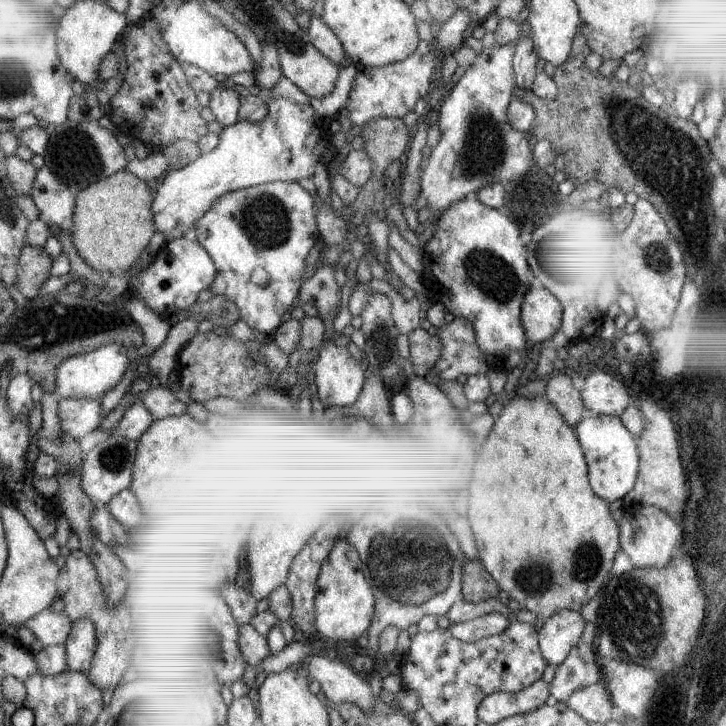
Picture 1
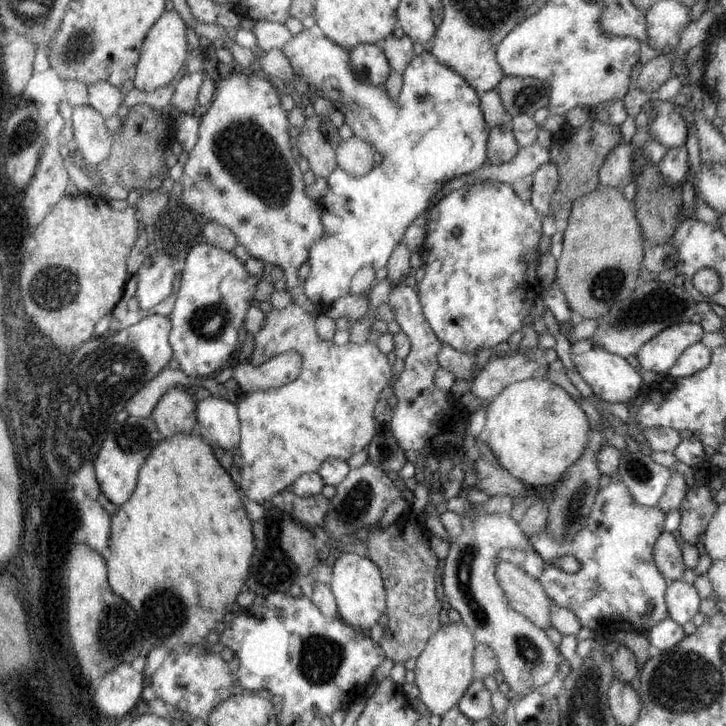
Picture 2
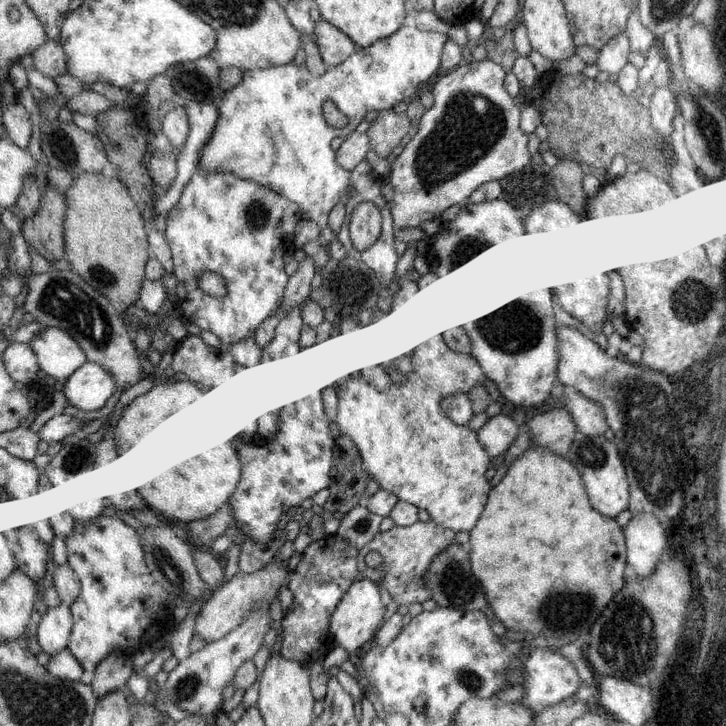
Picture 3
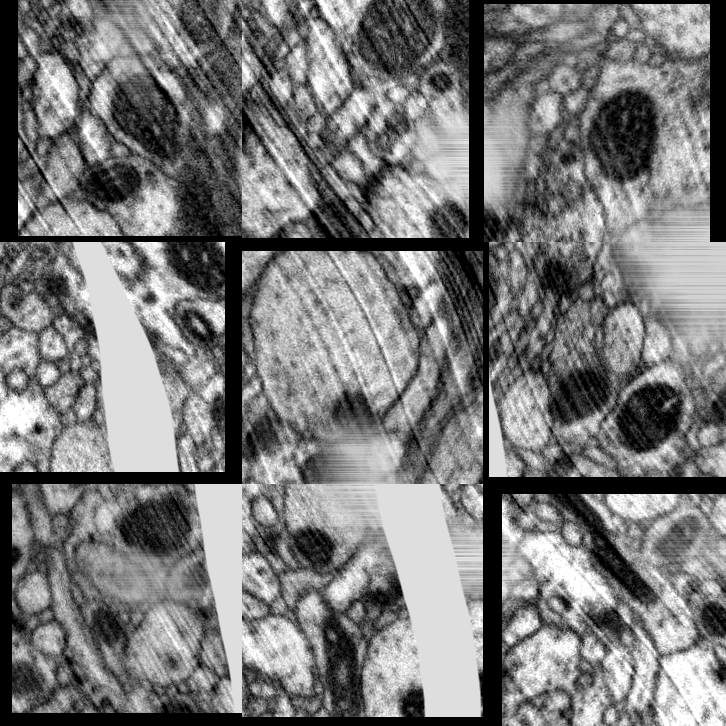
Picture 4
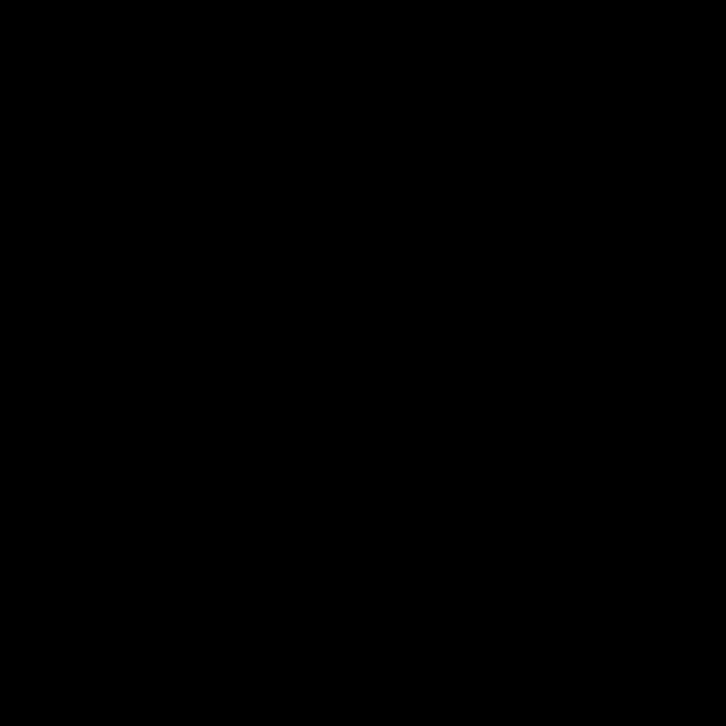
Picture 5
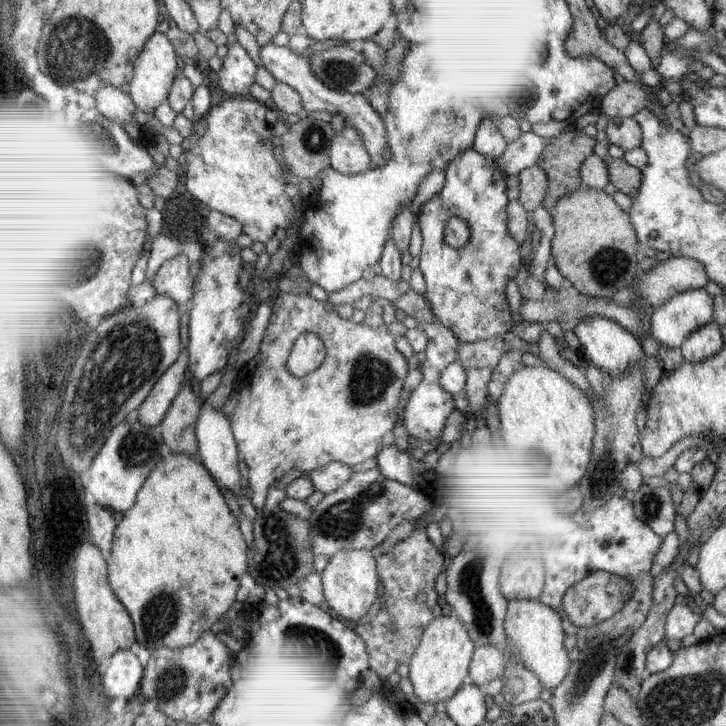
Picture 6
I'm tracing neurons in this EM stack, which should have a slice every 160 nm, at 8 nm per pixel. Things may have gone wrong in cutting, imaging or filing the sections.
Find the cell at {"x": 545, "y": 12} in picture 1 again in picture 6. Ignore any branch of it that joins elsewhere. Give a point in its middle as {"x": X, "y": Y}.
{"x": 154, "y": 71}

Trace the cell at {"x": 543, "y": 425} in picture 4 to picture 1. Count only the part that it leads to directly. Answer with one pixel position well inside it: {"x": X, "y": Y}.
{"x": 291, "y": 715}

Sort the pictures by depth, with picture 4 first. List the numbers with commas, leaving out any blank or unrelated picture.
4, 6, 2, 3, 1

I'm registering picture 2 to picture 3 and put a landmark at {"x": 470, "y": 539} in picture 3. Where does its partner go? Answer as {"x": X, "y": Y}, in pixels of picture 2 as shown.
{"x": 247, "y": 515}

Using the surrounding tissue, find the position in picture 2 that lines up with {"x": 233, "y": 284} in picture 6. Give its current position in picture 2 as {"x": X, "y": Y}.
{"x": 216, "y": 305}

